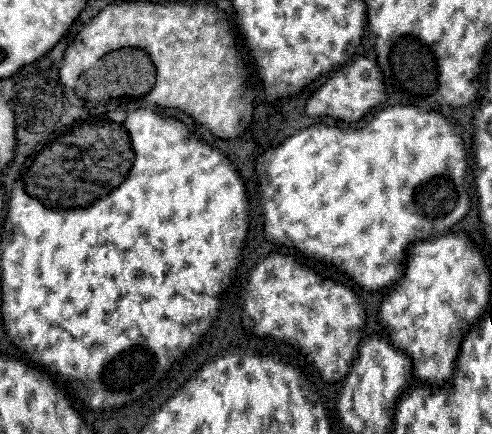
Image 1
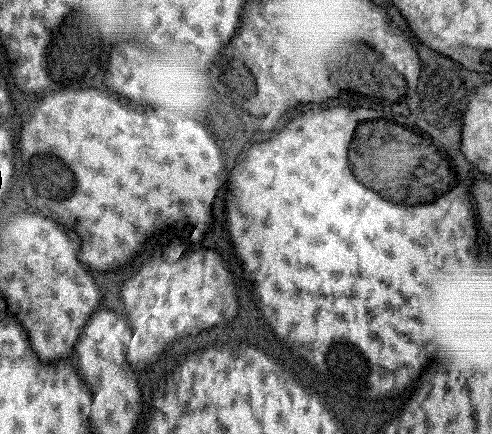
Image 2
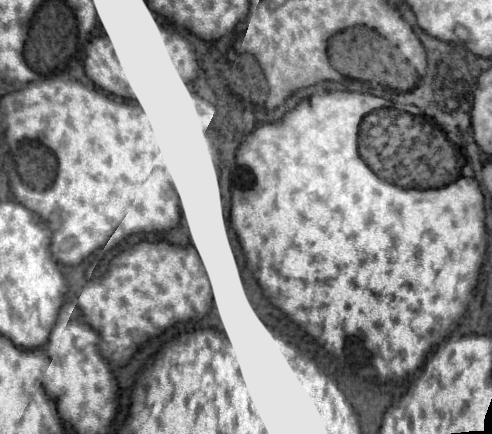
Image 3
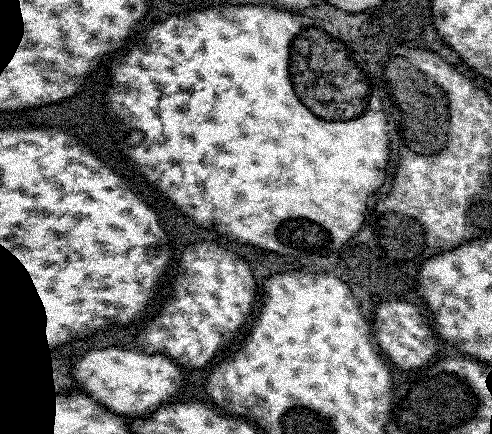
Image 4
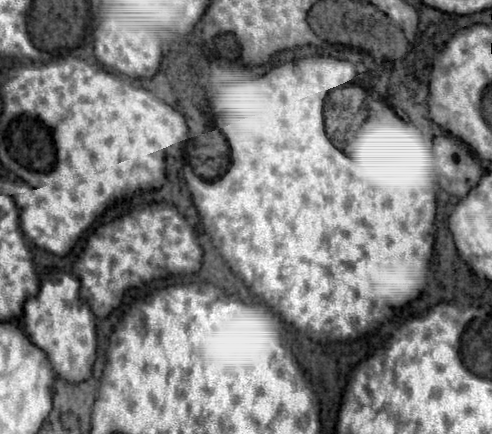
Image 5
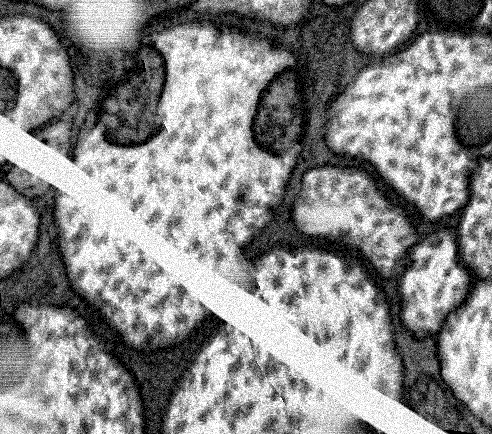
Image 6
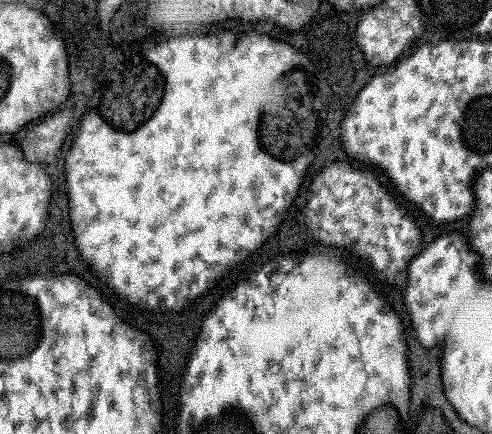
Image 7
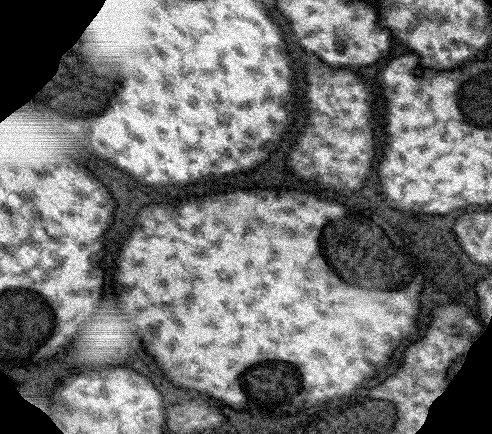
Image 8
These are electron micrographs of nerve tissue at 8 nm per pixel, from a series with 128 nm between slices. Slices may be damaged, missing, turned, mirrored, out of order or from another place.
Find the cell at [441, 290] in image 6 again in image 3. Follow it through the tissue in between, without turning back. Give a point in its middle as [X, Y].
[72, 374]

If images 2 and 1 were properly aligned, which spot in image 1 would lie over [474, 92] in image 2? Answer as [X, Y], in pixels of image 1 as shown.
[13, 85]

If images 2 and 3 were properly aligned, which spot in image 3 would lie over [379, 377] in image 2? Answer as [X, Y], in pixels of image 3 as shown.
[391, 377]

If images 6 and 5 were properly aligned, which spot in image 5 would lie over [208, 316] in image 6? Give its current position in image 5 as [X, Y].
[266, 296]

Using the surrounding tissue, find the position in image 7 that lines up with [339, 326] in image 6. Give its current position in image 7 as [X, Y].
[335, 349]

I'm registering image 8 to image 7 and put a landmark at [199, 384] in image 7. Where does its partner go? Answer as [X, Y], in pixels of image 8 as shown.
[89, 141]

